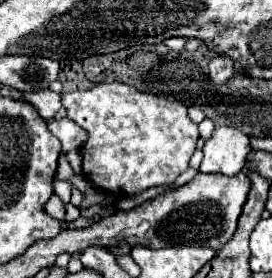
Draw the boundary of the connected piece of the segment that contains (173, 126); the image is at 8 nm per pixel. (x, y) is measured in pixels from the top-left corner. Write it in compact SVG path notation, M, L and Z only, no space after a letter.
M98 83L86 91L62 93L62 107L68 111L68 119L88 133L88 139L80 149L84 177L92 185L114 195L136 195L156 185L170 185L182 171L188 169L188 161L196 151L198 125L190 121L188 107L180 101L140 93L124 83Z

